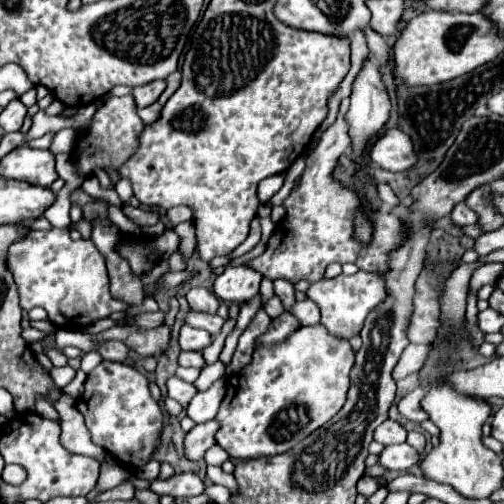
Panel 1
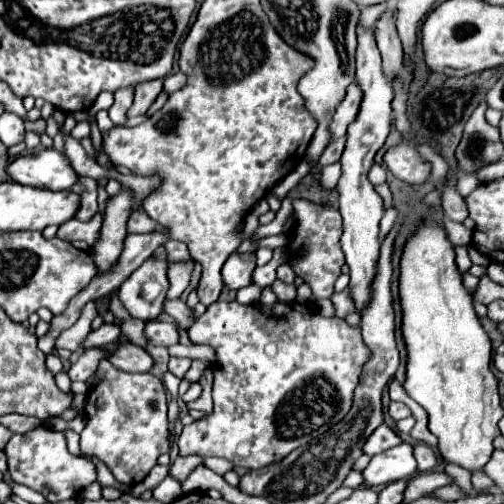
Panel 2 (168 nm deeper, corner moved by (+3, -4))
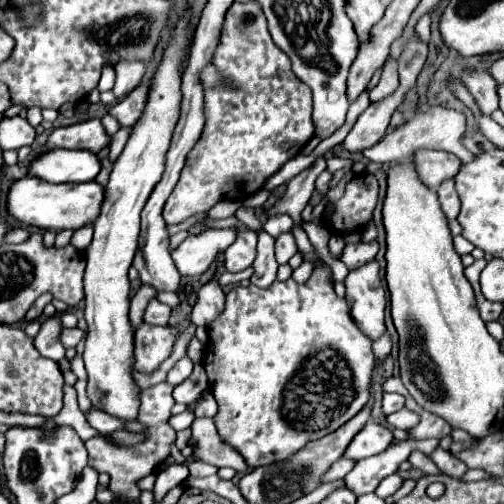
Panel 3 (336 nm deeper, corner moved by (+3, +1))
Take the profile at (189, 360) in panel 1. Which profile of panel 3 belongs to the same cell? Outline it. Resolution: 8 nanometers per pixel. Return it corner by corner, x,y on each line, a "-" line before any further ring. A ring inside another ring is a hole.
183,356
183,358
169,370
167,382
169,382
171,386
177,386
177,384
181,384
181,382
191,374
191,370
193,370
193,362
191,362
187,356

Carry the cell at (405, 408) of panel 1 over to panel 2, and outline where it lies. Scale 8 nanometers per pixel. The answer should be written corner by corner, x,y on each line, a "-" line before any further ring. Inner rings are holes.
391,401
391,405
389,405
389,415
391,415
395,421
399,421
399,419
403,419
403,417
409,417
411,411
409,411
407,405
397,403
397,401

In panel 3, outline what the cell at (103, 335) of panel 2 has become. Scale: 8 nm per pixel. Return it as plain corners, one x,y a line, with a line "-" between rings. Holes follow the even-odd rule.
63,328
63,332
61,332
61,342
65,348
77,346
83,338
85,338
85,330
81,330
81,328

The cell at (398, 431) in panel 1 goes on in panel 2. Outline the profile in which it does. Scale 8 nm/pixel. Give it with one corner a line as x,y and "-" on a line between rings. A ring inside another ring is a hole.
379,425
369,435
367,443
363,445
363,453
369,455
369,457
373,457
373,455
379,455
379,453
383,453
383,451
399,445
399,443
401,443
401,439
399,439
399,435
395,431
391,431
387,425

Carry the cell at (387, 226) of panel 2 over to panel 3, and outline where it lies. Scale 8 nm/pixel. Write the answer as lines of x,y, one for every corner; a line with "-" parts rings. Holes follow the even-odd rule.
373,240
373,242
363,242
363,244
347,244
347,246
345,246
345,250
343,250
341,260
345,262
345,266
347,266
349,270
355,270
355,268
359,268
361,264
373,260
375,254
377,254
377,250
379,250
377,240
-
347,246
355,246
355,248
347,248

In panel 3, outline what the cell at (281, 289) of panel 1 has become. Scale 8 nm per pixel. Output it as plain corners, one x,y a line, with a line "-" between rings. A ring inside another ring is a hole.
285,232
281,234
277,240
275,240
275,258
277,258
277,264
287,264
291,256
297,254
297,246
295,246
295,240
291,236
291,232

